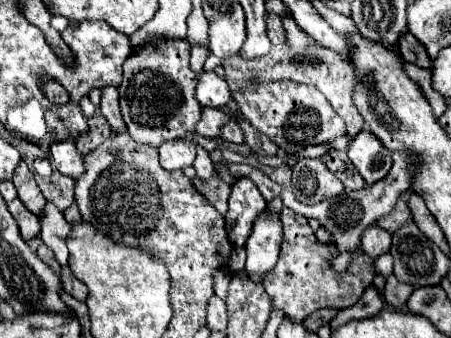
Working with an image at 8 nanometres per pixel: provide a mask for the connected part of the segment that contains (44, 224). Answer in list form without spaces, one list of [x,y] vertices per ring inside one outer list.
[[[47,202],[43,208],[43,218],[41,220],[41,232],[39,238],[55,252],[55,258],[61,266],[67,264],[69,258],[69,250],[65,246],[65,238],[71,232],[71,224],[65,220],[63,212],[53,204]]]

